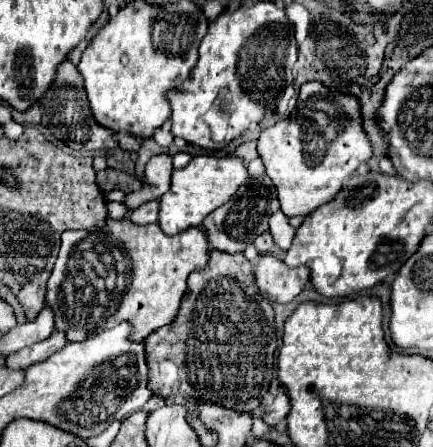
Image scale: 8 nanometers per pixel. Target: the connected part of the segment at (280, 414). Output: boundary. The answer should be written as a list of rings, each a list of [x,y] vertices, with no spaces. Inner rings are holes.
[[[281,391],[281,393],[273,399],[273,403],[271,403],[269,407],[265,407],[265,411],[263,411],[263,421],[265,421],[267,425],[275,427],[277,423],[281,423],[281,421],[285,419],[287,411],[289,411],[289,397],[287,397],[285,391]]]

